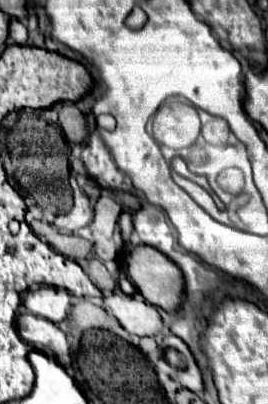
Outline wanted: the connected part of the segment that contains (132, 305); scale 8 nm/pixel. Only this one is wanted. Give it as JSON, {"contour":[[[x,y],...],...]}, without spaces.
{"contour":[[[113,293],[111,297],[103,299],[103,309],[113,315],[121,327],[133,335],[149,335],[153,337],[155,333],[161,331],[161,317],[157,313],[157,307],[153,307],[147,301],[139,301],[131,295],[123,293]]]}

